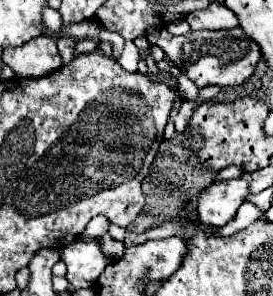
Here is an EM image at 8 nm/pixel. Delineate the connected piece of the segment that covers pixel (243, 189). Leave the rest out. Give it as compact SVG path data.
M229 179L213 183L199 193L197 215L205 225L225 225L233 219L241 203L249 197L249 185L245 179Z

